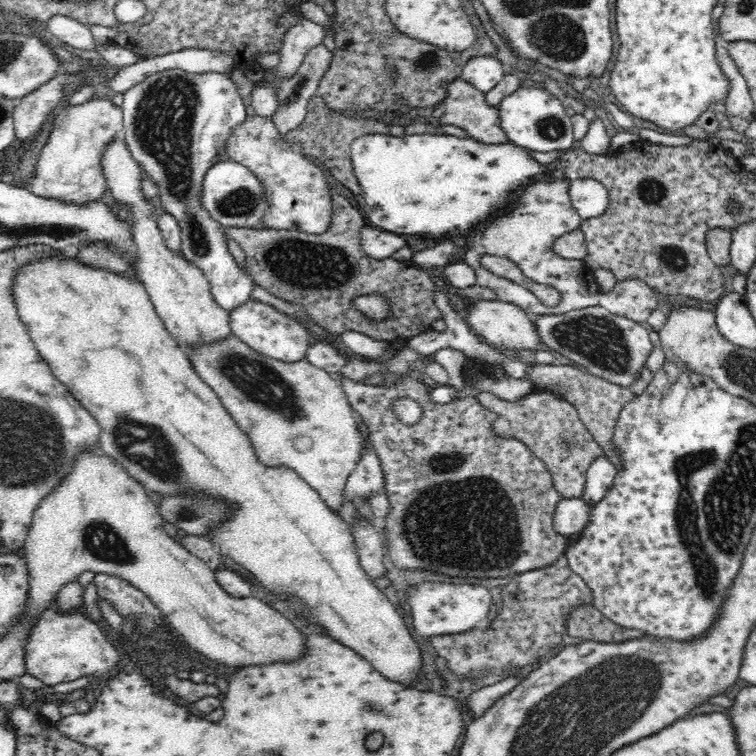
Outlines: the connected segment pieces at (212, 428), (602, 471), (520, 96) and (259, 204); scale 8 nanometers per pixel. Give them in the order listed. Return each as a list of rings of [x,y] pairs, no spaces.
[[[52,249],[50,254],[42,256],[42,258],[32,258],[28,262],[24,262],[24,266],[20,266],[12,278],[12,299],[16,305],[17,314],[24,325],[24,329],[28,331],[30,339],[34,343],[36,350],[41,357],[50,365],[54,376],[67,385],[68,390],[76,397],[76,400],[96,419],[100,427],[100,436],[98,436],[98,444],[100,452],[112,458],[115,458],[140,484],[143,484],[147,490],[154,496],[160,494],[176,494],[176,492],[208,492],[216,498],[224,498],[230,502],[236,502],[238,510],[236,514],[222,526],[218,526],[218,530],[210,536],[210,542],[220,546],[220,554],[224,557],[236,558],[238,565],[244,566],[254,574],[262,586],[272,592],[290,593],[290,597],[296,595],[296,599],[317,618],[317,622],[325,628],[325,632],[336,642],[341,642],[344,646],[356,651],[360,656],[364,657],[368,663],[388,681],[400,683],[402,687],[415,689],[416,684],[420,680],[420,672],[423,666],[423,655],[419,645],[406,627],[403,614],[398,611],[396,604],[386,598],[385,594],[380,592],[370,579],[364,569],[360,567],[358,554],[356,553],[356,544],[354,543],[351,528],[344,520],[333,514],[330,507],[322,501],[318,491],[315,491],[298,473],[288,468],[268,468],[262,466],[252,450],[252,445],[248,441],[248,435],[240,432],[240,427],[236,425],[236,421],[226,413],[224,405],[220,403],[218,395],[211,386],[199,377],[199,374],[192,368],[190,358],[183,352],[180,343],[168,332],[166,325],[157,316],[155,306],[150,300],[144,285],[136,277],[122,277],[118,273],[88,266],[80,262],[77,256],[69,257],[60,252],[61,250]]]
[[[604,453],[596,456],[588,466],[583,499],[590,506],[600,502],[613,485],[616,475],[616,467]]]
[[[520,87],[496,106],[500,127],[506,133],[508,142],[534,152],[552,152],[559,154],[572,149],[575,144],[572,121],[562,107],[560,100],[544,88]]]
[[[220,161],[212,165],[204,178],[203,191],[200,196],[203,206],[212,218],[223,228],[252,227],[261,229],[264,215],[269,207],[269,196],[265,186],[246,166],[234,161]]]

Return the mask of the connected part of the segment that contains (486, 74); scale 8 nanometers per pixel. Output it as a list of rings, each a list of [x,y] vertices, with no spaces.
[[[481,55],[466,62],[460,79],[486,93],[500,83],[504,76],[503,66],[496,58]]]

